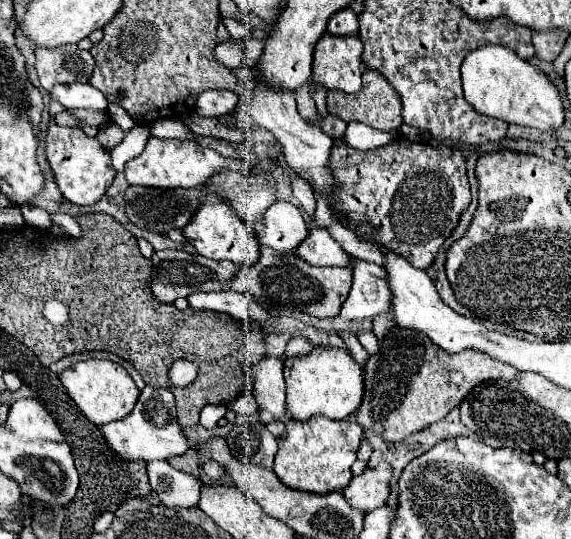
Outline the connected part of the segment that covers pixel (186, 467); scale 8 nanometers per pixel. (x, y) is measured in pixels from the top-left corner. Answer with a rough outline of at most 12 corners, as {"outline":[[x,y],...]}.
{"outline":[[189,450],[185,456],[169,458],[181,472],[199,476],[195,464],[197,450]]}

